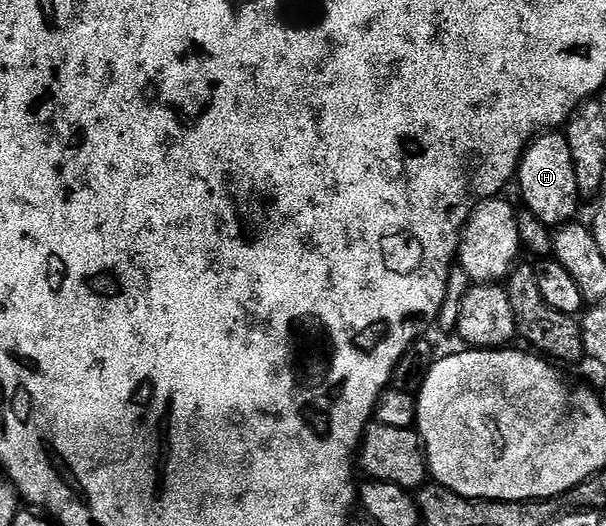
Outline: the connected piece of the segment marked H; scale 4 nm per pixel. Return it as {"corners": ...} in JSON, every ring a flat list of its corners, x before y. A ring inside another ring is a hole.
{"corners":[[545,132,533,141,520,159,518,183,524,197,527,213,549,228,559,228,577,217,576,209,582,205,578,192,578,180,574,176,574,160,570,156,570,144,560,132]]}

